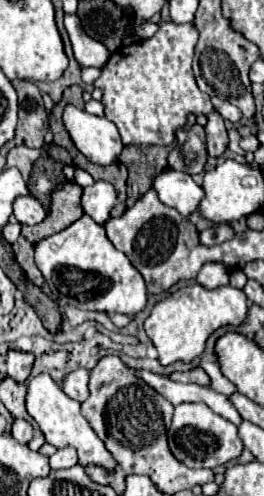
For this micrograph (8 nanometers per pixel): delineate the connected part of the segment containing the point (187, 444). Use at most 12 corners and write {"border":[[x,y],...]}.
{"border":[[202,402],[174,408],[168,444],[188,468],[244,448],[238,428]]}

